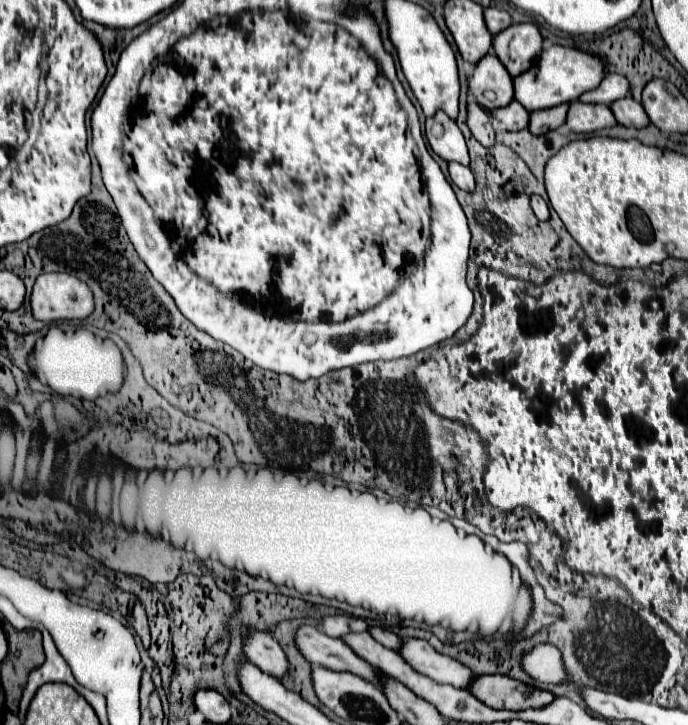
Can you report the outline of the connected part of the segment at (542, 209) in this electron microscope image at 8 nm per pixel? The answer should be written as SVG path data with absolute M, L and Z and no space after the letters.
M533 195L531 197L531 207L533 207L533 213L535 213L535 217L539 219L539 221L549 221L549 207L547 207L547 203L543 201L543 197L539 197L539 195Z

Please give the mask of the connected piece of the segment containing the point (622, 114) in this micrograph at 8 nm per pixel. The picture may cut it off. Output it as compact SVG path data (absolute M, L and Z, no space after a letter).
M625 97L625 99L619 99L617 103L611 103L611 109L617 121L625 127L643 129L649 125L649 117L645 115L645 109L633 97Z

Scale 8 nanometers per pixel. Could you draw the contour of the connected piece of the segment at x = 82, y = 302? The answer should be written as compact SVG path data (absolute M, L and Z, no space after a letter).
M43 273L33 287L31 309L39 321L85 319L93 313L93 291L69 273Z

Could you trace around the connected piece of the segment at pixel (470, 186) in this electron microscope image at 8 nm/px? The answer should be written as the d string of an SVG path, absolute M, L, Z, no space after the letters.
M449 163L449 175L451 175L451 181L463 189L463 191L473 191L475 189L475 179L473 179L473 173L469 167L465 165L459 165L459 163Z

